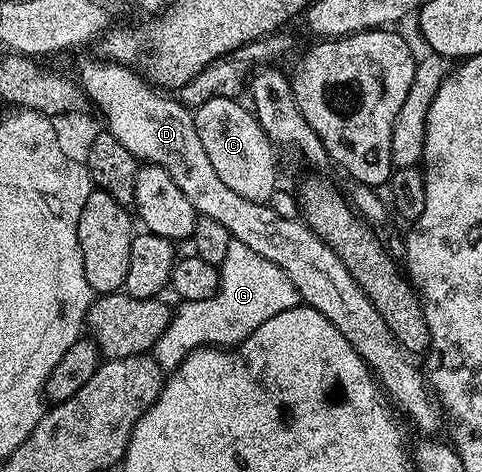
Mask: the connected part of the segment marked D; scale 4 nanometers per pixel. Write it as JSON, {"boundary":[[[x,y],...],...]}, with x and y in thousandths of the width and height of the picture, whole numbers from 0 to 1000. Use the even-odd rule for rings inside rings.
{"boundary":[[[214,125],[176,131],[164,146],[160,178],[183,216],[205,229],[222,263],[216,265],[220,280],[230,282],[259,320],[274,324],[282,341],[351,362],[351,379],[376,396],[376,413],[392,422],[411,458],[450,464],[485,508],[508,515],[517,532],[533,532],[533,540],[558,549],[558,557],[575,557],[575,566],[600,583],[600,600],[616,608],[622,640],[674,667],[674,676],[724,718],[741,752],[749,752],[763,782],[778,792],[797,835],[836,862],[878,922],[902,922],[923,900],[919,860],[886,814],[880,784],[853,767],[859,763],[824,727],[815,701],[799,693],[799,676],[790,676],[782,650],[774,650],[716,557],[707,557],[699,538],[627,466],[610,468],[560,443],[560,432],[500,422],[500,413],[467,396],[450,362],[442,362],[434,328],[425,328],[398,233],[361,203],[340,201],[315,184],[278,144]]]}

